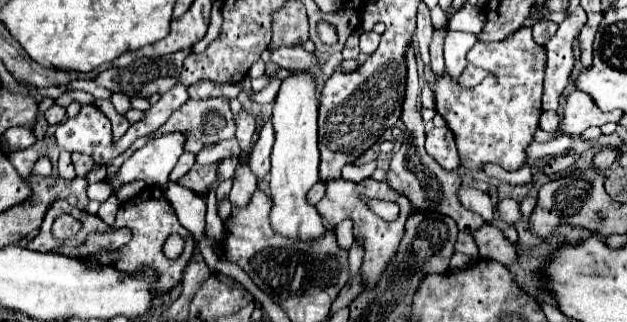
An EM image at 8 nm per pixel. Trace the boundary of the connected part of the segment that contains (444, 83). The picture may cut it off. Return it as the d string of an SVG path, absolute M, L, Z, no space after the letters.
M522 28L500 42L476 42L466 60L488 70L488 76L474 88L462 88L448 72L438 76L430 66L424 66L426 82L436 98L436 112L456 136L460 166L480 170L484 164L498 164L504 170L516 170L526 164L524 150L532 142L542 114L540 98L546 50L532 40L530 28Z

